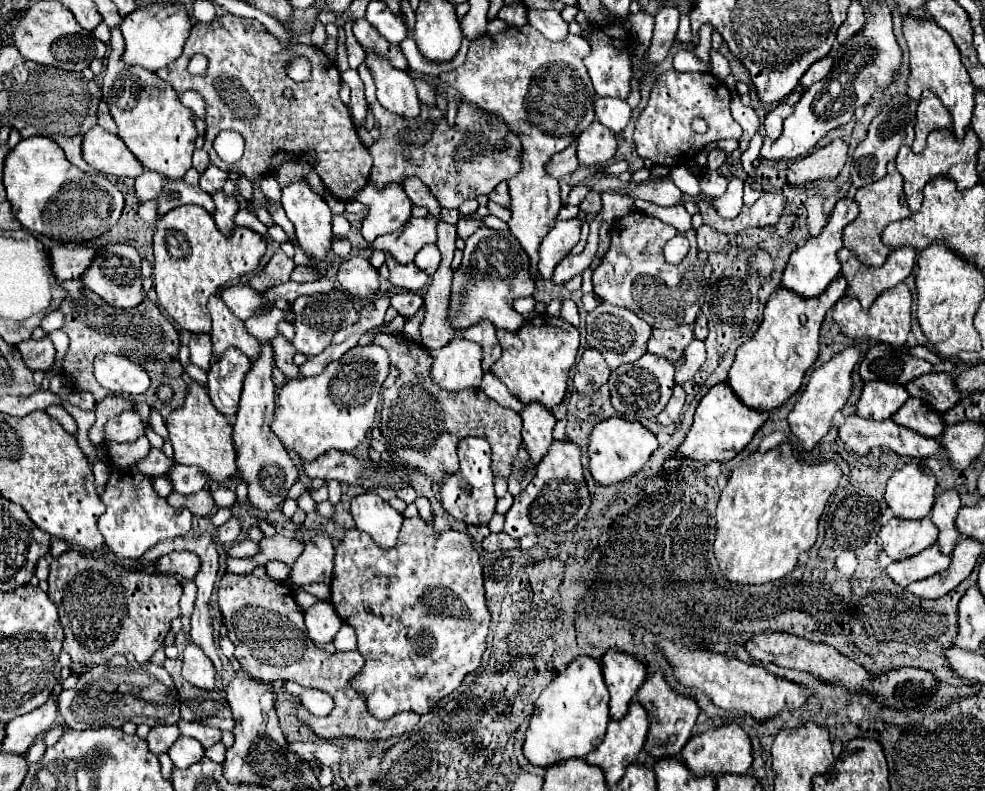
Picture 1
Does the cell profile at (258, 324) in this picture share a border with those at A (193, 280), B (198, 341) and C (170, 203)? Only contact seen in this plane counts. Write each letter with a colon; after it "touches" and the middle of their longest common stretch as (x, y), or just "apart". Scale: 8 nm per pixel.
A: apart
B: apart
C: apart

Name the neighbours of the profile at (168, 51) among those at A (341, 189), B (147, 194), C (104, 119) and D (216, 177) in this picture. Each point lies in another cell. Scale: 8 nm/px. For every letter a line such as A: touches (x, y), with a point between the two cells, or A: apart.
A: touches (181, 52)
B: apart
C: apart
D: apart

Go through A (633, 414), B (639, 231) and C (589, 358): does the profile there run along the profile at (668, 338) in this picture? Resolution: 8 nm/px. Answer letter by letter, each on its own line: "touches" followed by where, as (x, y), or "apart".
A: touches (661, 356)
B: touches (674, 327)
C: apart

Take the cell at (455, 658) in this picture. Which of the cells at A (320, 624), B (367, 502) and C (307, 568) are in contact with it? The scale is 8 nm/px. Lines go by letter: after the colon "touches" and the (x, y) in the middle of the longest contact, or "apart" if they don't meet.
A: touches (336, 611)
B: touches (375, 542)
C: touches (333, 564)

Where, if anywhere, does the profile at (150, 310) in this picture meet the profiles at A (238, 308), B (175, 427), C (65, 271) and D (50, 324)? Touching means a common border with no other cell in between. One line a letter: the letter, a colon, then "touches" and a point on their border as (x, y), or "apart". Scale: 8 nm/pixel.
A: apart
B: touches (181, 404)
C: touches (69, 279)
D: touches (63, 317)

